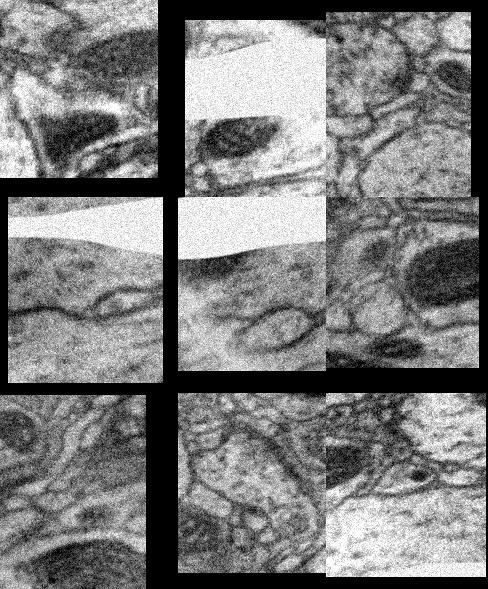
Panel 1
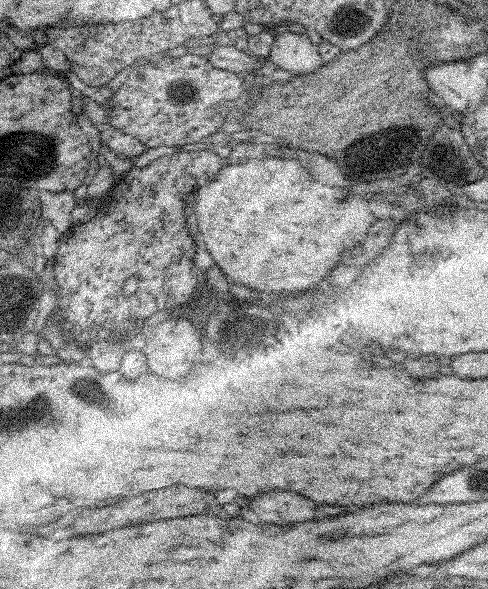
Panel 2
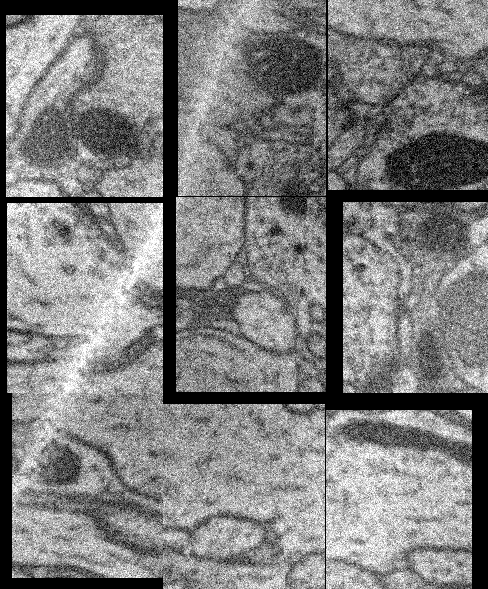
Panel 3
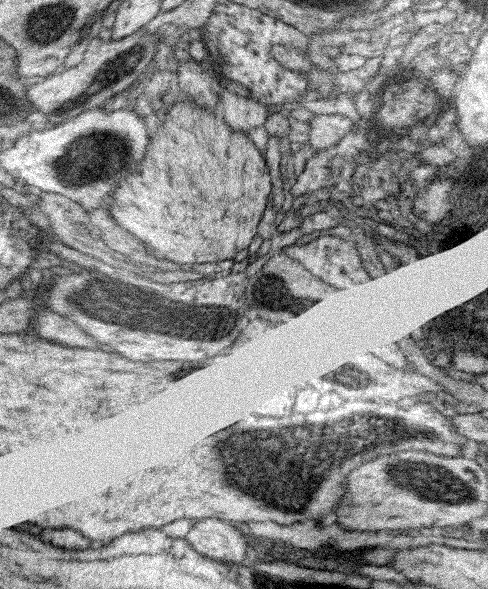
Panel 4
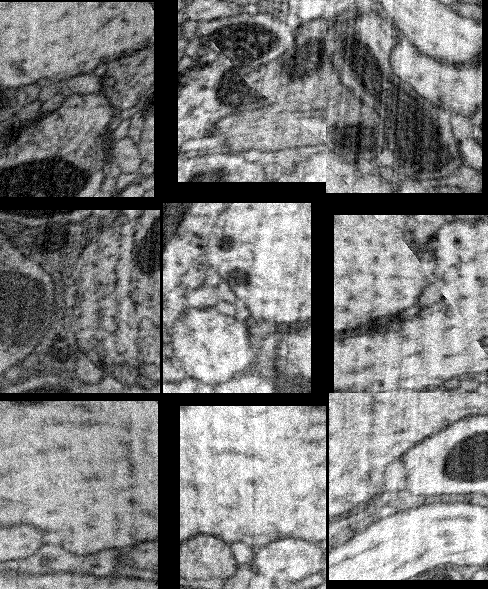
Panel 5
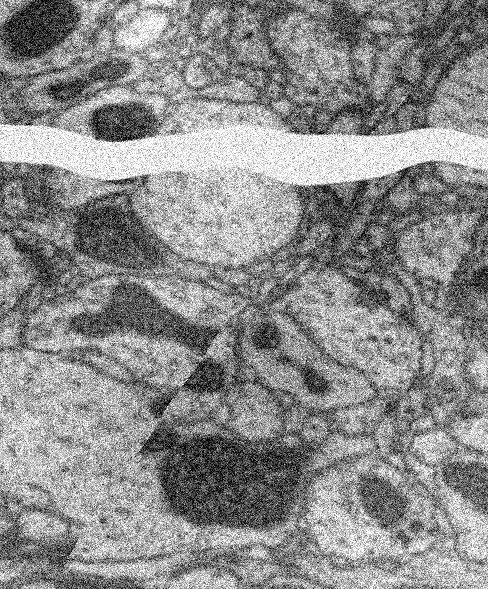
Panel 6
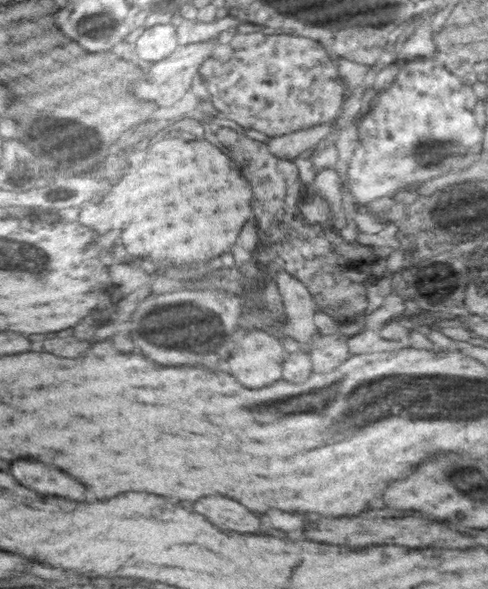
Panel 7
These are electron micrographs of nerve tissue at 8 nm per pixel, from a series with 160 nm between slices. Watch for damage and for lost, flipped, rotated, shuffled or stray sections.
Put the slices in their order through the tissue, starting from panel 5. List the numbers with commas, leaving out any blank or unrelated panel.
5, 3, 2, 7, 1, 4, 6

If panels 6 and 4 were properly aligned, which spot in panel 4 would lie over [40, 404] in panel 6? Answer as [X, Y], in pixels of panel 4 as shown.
[12, 384]

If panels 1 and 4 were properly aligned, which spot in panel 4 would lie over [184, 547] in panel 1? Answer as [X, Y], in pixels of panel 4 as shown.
[472, 195]

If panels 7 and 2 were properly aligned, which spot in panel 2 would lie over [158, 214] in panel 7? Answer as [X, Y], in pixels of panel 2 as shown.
[290, 235]

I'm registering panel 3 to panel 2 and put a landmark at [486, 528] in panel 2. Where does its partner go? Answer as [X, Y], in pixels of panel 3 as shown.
[43, 508]

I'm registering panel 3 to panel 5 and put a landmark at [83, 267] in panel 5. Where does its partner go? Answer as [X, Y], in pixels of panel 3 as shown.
[394, 270]

